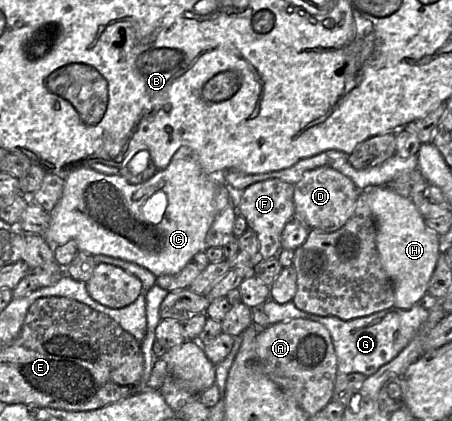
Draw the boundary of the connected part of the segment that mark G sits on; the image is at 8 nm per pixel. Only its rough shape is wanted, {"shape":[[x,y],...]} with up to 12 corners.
{"shape":[[264,303],[269,324],[319,322],[339,374],[366,377],[395,358],[430,311],[416,303],[344,321]]}

